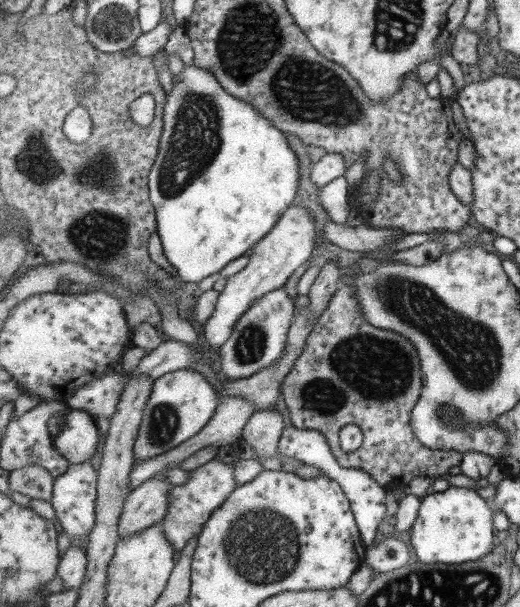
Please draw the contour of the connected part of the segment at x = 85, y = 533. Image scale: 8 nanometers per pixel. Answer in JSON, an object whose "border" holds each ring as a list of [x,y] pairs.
{"border":[[[90,460],[83,464],[69,464],[68,471],[55,478],[53,484],[53,498],[51,506],[55,508],[59,524],[71,539],[85,539],[89,537],[96,525],[96,509],[99,494],[98,471],[95,471]]]}

